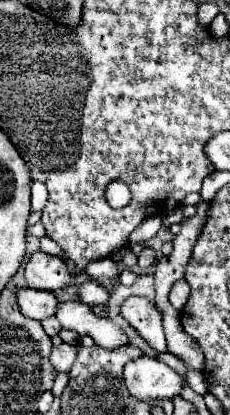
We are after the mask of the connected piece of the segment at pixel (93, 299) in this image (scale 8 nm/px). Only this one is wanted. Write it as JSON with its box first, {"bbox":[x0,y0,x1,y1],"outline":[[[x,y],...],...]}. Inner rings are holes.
{"bbox":[75,283,109,307],"outline":[[[83,283],[75,287],[75,297],[77,301],[89,305],[89,307],[97,307],[97,305],[107,305],[109,303],[109,293],[105,287],[97,285],[97,283]]]}

